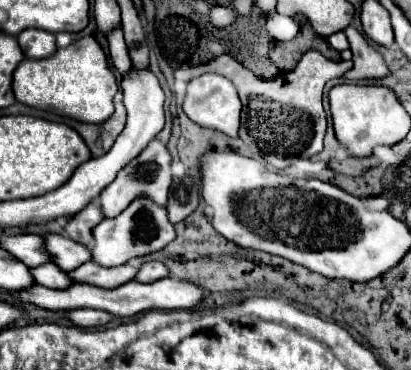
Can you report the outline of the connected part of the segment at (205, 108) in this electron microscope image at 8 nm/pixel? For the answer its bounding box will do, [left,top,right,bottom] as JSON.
[184,74,242,138]

